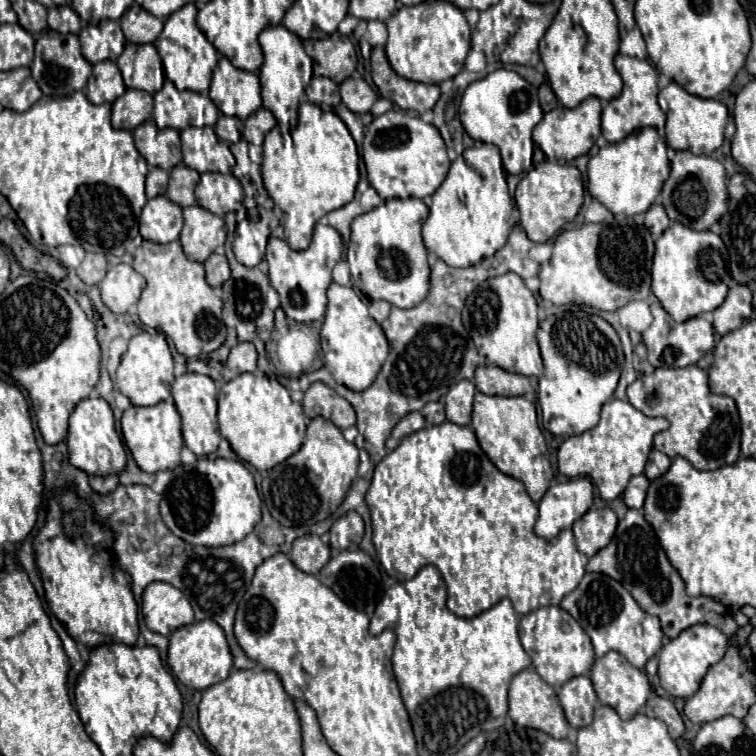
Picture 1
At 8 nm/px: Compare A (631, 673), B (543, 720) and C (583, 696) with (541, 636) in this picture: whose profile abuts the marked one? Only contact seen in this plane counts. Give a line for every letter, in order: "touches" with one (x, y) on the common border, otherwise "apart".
A: touches (592, 665)
B: touches (542, 678)
C: touches (572, 677)

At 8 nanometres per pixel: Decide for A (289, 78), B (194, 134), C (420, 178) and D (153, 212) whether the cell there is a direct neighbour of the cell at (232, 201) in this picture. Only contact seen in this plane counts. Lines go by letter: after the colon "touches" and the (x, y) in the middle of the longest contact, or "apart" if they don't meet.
A: apart
B: touches (215, 171)
C: apart
D: apart

